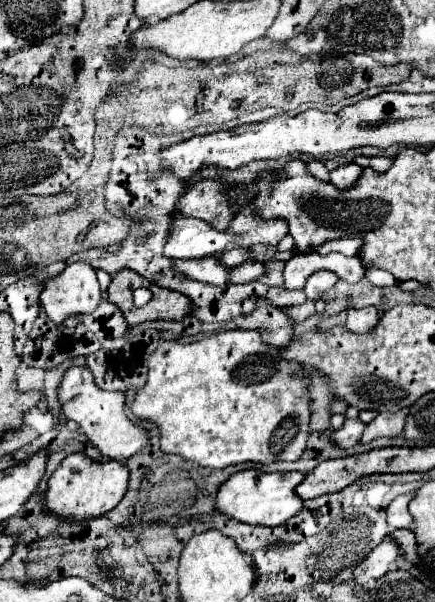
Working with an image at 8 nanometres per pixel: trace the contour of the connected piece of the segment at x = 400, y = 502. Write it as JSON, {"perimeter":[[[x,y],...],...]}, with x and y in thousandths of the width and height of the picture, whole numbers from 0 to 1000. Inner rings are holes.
{"perimeter":[[[933,819],[933,822],[915,822],[897,839],[892,839],[892,875],[920,879],[920,875],[947,875],[952,872],[952,859],[938,849],[938,836],[952,826],[952,819]]]}

